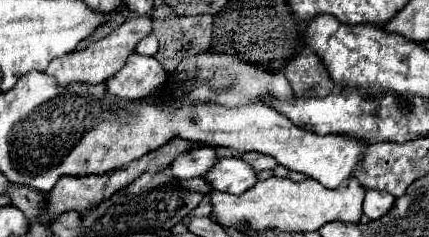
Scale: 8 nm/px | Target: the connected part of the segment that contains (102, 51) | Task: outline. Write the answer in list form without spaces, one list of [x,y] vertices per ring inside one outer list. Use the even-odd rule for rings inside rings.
[[[134,17],[128,19],[126,23],[122,23],[118,29],[114,29],[108,37],[94,41],[90,47],[86,47],[84,51],[72,51],[60,59],[54,59],[46,73],[56,77],[58,83],[68,85],[72,81],[84,81],[84,83],[104,83],[106,79],[114,77],[114,73],[120,71],[120,67],[124,67],[128,55],[136,49],[136,45],[140,43],[140,39],[144,39],[146,35],[152,33],[152,17]]]

